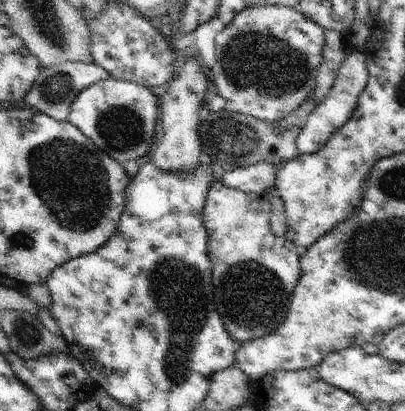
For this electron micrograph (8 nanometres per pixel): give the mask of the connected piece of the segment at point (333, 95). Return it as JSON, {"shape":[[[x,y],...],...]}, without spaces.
{"shape":[[[356,49],[344,60],[338,71],[338,78],[336,78],[334,86],[328,91],[326,98],[314,108],[308,116],[306,124],[299,131],[299,135],[296,137],[298,155],[312,154],[324,148],[324,144],[336,134],[336,130],[342,128],[342,124],[346,124],[350,120],[367,82],[368,68],[365,52]]]}

